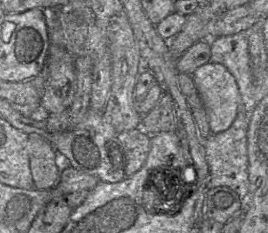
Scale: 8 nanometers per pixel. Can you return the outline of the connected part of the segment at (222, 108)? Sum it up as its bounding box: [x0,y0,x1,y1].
[193,63,241,133]

